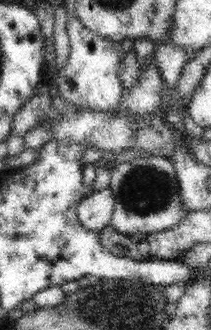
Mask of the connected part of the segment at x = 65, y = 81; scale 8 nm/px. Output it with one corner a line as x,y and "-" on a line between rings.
68,17
66,28
70,39
70,54
65,66
56,75
57,89
60,96
75,107
91,108
92,110
114,112
118,109
121,99
121,41
105,39
83,25
77,17

